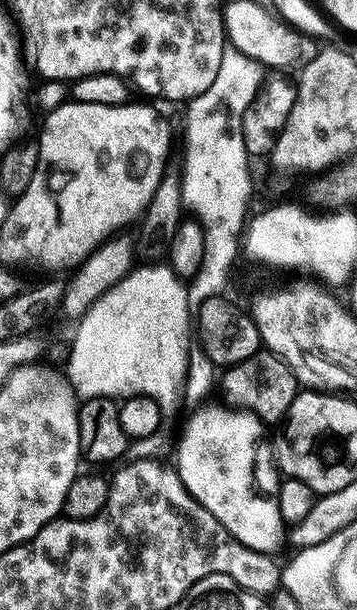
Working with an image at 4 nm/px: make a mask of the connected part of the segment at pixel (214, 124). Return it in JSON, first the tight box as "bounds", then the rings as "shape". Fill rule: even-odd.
{"bounds":[186,44,265,166],"shape":[[[231,44],[225,45],[218,68],[210,88],[187,103],[188,134],[186,144],[194,144],[194,166],[249,166],[250,155],[242,140],[242,120],[246,108],[265,81],[263,65],[244,55]]]}

